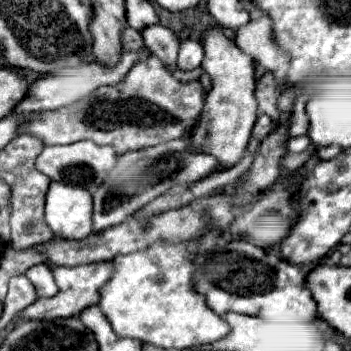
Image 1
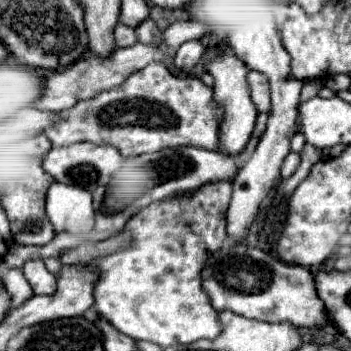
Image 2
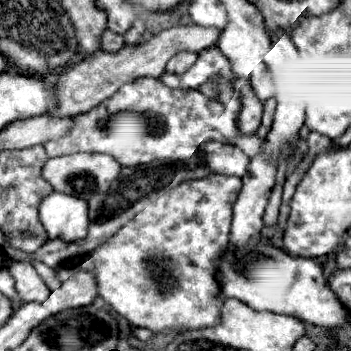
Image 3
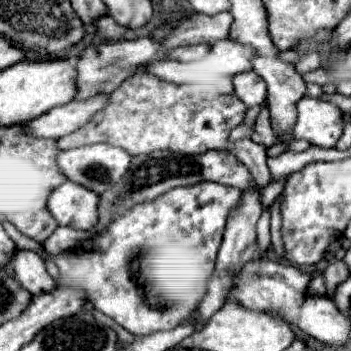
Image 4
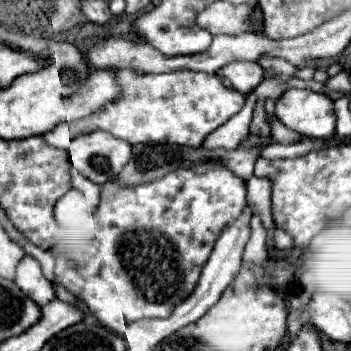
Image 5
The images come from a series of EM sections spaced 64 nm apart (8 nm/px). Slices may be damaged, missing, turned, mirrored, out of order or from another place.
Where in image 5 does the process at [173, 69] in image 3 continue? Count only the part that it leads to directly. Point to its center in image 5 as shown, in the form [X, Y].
[171, 27]

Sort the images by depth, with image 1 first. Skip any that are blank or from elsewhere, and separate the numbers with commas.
1, 2, 3, 4, 5

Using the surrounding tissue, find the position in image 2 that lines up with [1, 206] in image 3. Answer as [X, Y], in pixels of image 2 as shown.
[8, 197]

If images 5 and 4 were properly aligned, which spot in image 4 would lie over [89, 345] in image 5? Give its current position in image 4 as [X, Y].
[86, 334]

